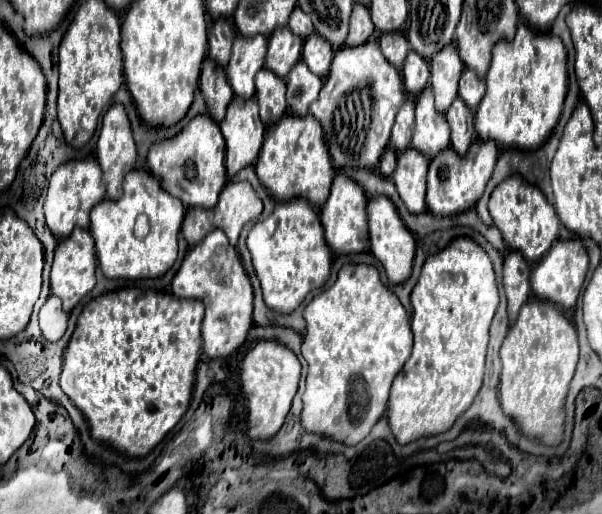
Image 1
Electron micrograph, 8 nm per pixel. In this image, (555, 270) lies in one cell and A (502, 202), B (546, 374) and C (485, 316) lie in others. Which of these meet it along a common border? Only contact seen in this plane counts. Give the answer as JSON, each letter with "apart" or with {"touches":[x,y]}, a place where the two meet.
{"A":{"touches":[545,253]},"B":{"touches":[544,300]},"C":"apart"}

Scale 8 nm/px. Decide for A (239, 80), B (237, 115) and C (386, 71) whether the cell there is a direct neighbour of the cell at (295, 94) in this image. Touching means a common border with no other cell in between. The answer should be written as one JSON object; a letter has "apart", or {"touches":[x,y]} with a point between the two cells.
{"A":"apart","B":"apart","C":{"touches":[317,97]}}

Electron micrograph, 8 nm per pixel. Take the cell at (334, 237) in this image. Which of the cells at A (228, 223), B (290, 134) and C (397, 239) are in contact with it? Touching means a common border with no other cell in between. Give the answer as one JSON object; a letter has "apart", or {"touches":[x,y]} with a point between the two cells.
{"A":"apart","B":{"touches":[329,189]},"C":{"touches":[367,224]}}

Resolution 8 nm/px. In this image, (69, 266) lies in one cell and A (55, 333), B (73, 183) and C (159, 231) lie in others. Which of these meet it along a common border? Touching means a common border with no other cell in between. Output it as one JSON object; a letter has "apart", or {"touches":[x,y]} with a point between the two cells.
{"A":{"touches":[60,301]},"B":{"touches":[73,230]},"C":{"touches":[94,245]}}

